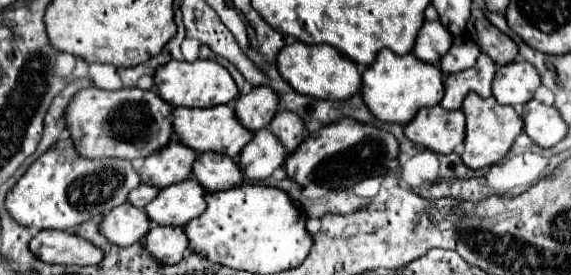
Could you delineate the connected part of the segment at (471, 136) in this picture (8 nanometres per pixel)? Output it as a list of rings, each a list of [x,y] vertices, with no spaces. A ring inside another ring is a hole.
[[[469,93],[465,97],[461,109],[467,117],[465,143],[463,143],[463,153],[461,153],[463,163],[471,169],[481,169],[481,167],[499,163],[507,155],[507,151],[513,145],[515,137],[523,131],[523,121],[517,115],[517,111],[511,105],[499,105],[493,97],[481,99],[475,93]]]

